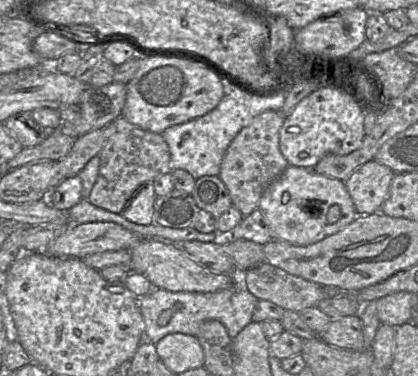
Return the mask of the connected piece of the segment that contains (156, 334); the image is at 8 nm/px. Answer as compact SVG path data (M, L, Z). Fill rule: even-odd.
M233 272L232 277L233 286L217 292L171 292L154 288L144 297L138 298L145 324L146 340L156 344L171 333L196 336L201 323L206 320L220 321L226 327L230 338L235 338L246 325L252 322L252 314L259 300L249 292L244 280L244 273ZM165 310L171 310L172 315L166 325L160 325L158 318Z

